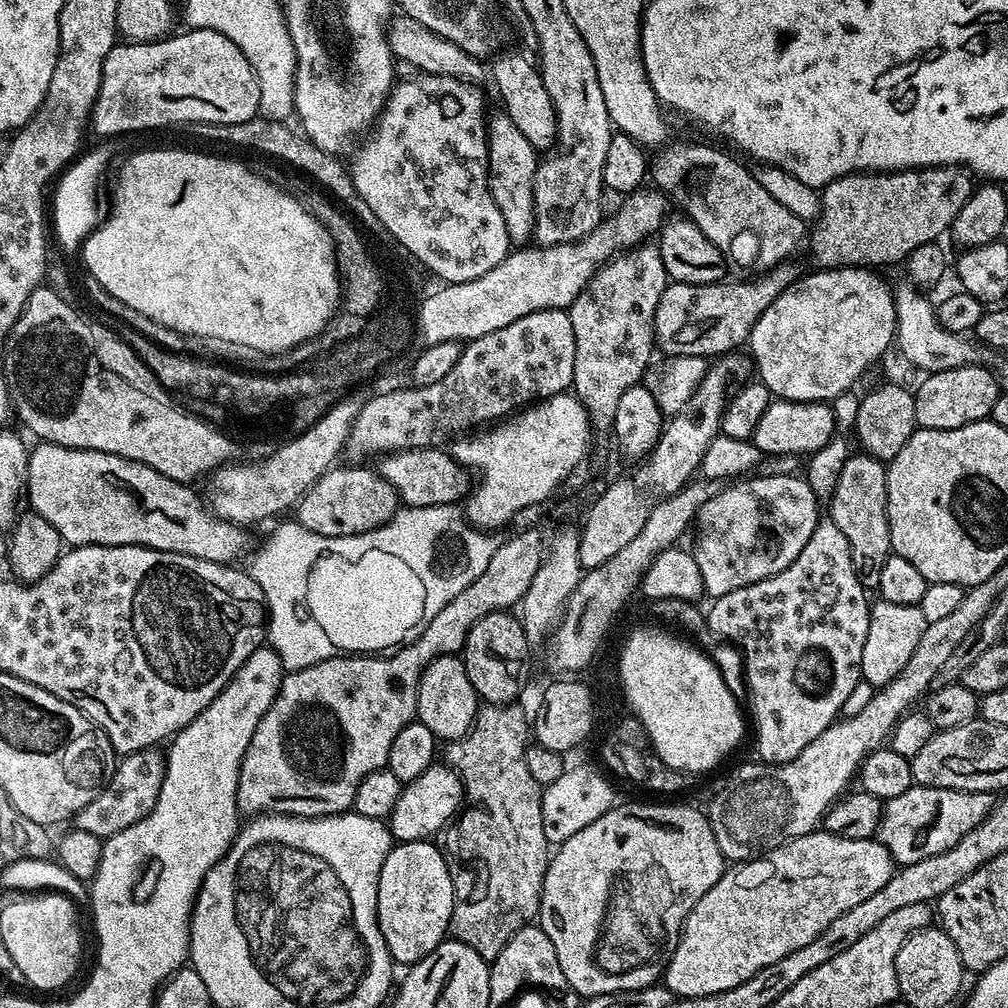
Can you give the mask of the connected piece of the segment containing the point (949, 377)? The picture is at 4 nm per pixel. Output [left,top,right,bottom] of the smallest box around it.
[914,364,1002,430]

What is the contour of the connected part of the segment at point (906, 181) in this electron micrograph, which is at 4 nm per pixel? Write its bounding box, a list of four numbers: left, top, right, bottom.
[810,164,974,269]

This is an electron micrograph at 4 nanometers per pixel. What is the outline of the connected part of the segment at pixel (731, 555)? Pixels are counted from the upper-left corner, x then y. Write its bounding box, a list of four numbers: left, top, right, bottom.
[694,474,822,598]

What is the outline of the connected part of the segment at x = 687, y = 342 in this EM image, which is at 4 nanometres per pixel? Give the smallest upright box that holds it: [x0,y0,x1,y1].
[654,262,798,358]

